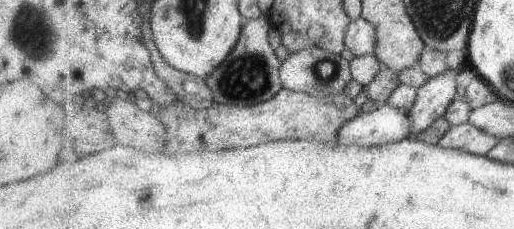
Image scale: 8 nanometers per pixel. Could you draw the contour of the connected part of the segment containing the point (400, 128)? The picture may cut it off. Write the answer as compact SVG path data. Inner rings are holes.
M382 104L373 112L360 112L337 133L338 143L345 146L376 147L405 140L411 134L409 111Z

